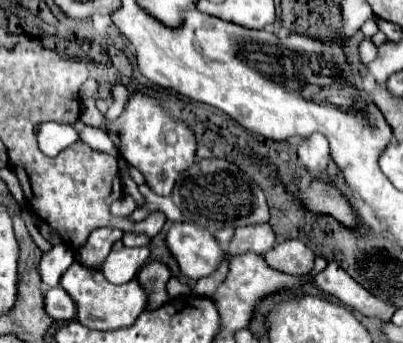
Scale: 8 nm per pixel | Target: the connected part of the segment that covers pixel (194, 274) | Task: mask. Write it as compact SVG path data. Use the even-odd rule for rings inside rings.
M173 223L167 233L167 245L181 271L191 279L209 277L225 259L225 249L219 241L193 223Z

